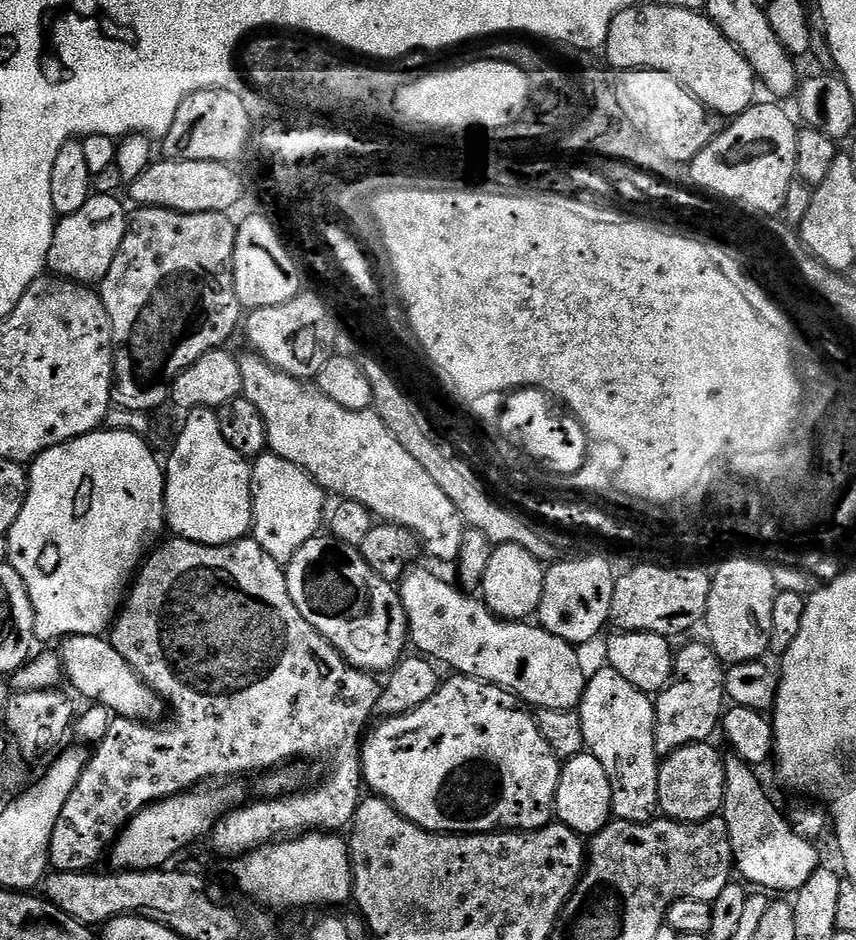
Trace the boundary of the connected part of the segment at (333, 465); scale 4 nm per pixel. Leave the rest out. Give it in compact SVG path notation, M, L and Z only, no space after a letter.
M247 355L239 357L244 387L242 396L258 406L258 414L262 414L262 422L266 422L271 455L286 458L286 462L294 462L294 466L306 470L306 474L310 474L314 483L320 485L325 493L332 495L333 492L333 497L358 502L366 506L373 517L410 530L420 541L423 551L428 551L434 559L458 561L458 550L466 527L464 519L458 514L458 506L446 498L438 482L422 470L420 463L406 451L406 446L390 434L386 422L382 422L375 410L346 410L338 406L338 402L326 398L315 383L295 380L290 374L279 372L267 364L260 356Z

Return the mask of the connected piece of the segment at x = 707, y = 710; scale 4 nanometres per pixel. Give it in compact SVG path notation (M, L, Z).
M707 643L688 644L681 652L679 649L675 653L672 680L654 700L654 746L661 758L682 746L711 741L715 732L717 735L726 711L725 671L725 665L713 654Z

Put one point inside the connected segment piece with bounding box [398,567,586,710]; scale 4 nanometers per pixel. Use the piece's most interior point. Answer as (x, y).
(445, 623)

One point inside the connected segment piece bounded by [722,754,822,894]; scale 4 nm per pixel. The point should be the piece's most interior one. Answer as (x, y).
(765, 849)

